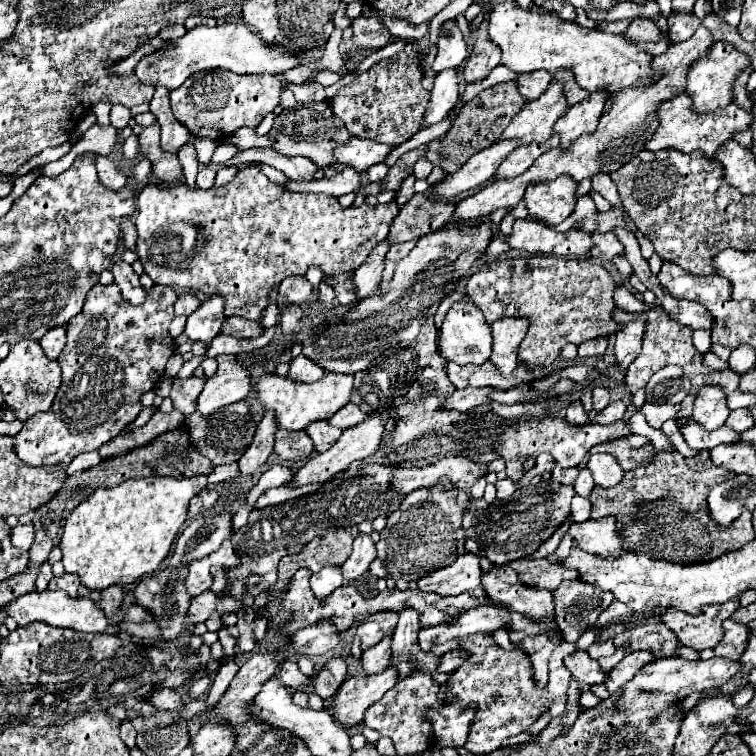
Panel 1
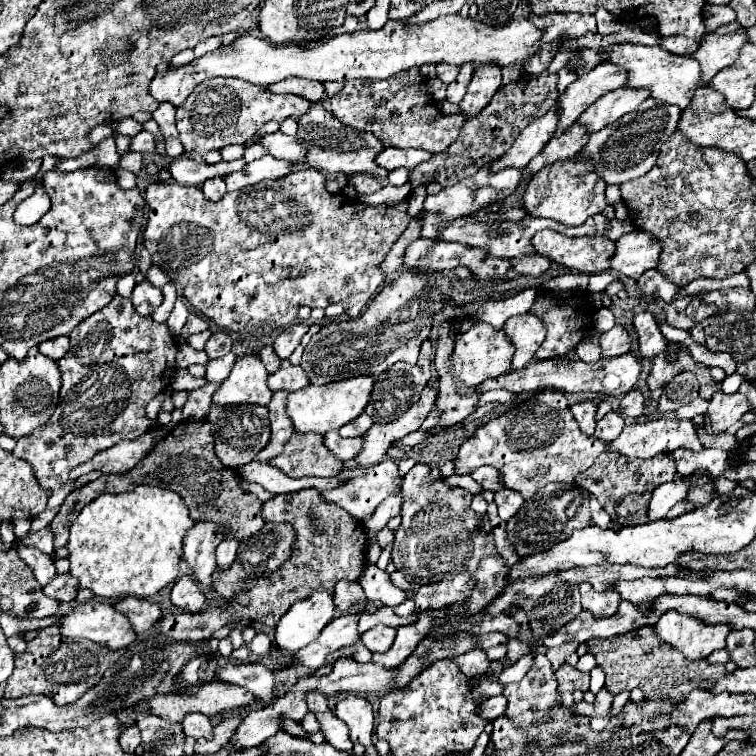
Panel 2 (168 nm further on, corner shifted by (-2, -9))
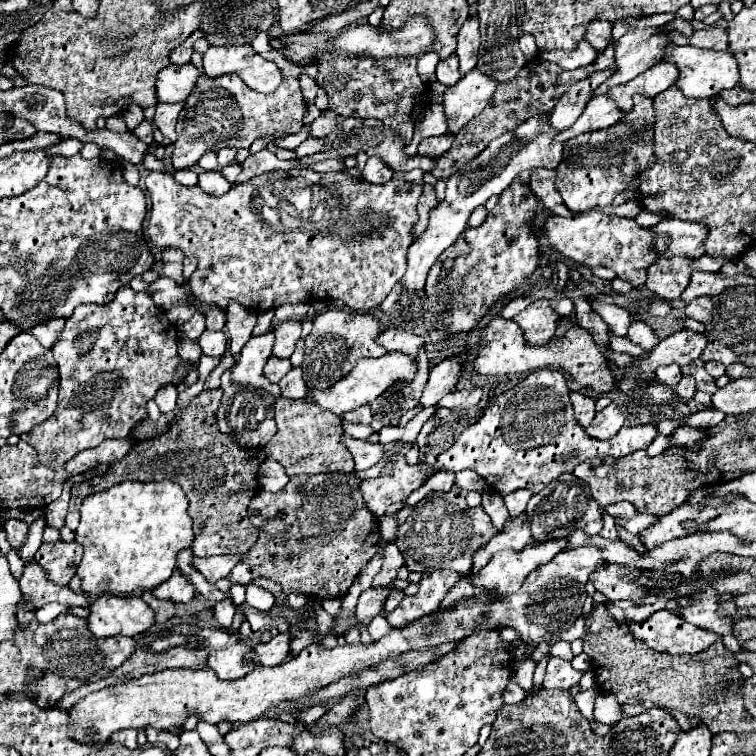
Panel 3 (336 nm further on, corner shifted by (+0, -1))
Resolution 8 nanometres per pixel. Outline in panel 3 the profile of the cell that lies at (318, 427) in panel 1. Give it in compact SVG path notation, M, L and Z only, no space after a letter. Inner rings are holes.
M347 433L341 435L341 443L349 449L349 453L355 459L355 471L363 471L369 469L371 465L375 465L377 461L381 461L383 457L383 445L373 445L369 441L361 441L361 439L353 439Z

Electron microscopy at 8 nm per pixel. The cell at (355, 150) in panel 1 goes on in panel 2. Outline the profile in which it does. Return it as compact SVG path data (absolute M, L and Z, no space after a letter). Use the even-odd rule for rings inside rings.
M387 147L379 157L377 157L377 165L383 165L387 171L393 171L397 167L407 167L413 169L415 165L431 159L433 155L421 149L391 149Z

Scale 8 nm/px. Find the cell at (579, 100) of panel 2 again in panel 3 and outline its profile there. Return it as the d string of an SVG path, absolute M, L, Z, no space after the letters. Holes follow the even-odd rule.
M657 27L635 29L625 33L619 41L615 41L615 61L611 65L615 73L605 83L601 83L591 93L591 97L605 95L613 85L627 83L645 69L653 67L657 63L657 57L661 57L659 51L665 45L669 45L667 35L657 35Z

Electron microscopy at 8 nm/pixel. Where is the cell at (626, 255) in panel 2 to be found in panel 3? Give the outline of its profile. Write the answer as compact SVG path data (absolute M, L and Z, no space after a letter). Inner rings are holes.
M663 219L649 231L653 233L653 249L659 257L671 259L681 255L695 259L705 255L703 225L677 219Z

